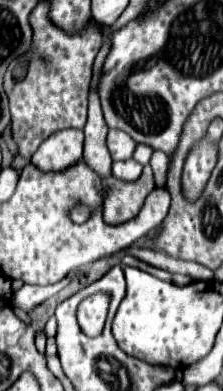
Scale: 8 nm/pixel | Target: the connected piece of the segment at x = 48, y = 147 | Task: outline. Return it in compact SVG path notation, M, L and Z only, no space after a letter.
M61 130L49 136L31 158L43 172L61 172L83 160L83 130Z

